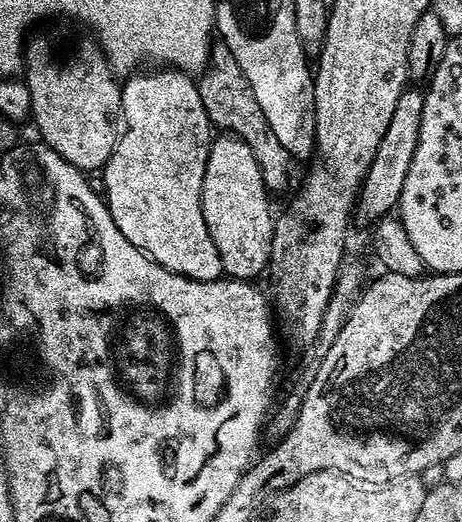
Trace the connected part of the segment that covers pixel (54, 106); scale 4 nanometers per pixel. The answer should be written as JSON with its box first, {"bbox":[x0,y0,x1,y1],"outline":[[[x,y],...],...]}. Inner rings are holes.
{"bbox":[23,26,122,173],"outline":[[[65,26],[69,27],[49,27],[38,35],[30,34],[25,44],[23,78],[27,89],[31,89],[31,109],[33,110],[31,123],[37,126],[37,131],[41,134],[38,135],[40,142],[55,153],[59,153],[63,161],[75,165],[83,173],[100,172],[117,144],[121,119],[122,84],[113,68],[109,66],[105,51],[96,38],[76,26]]]}

